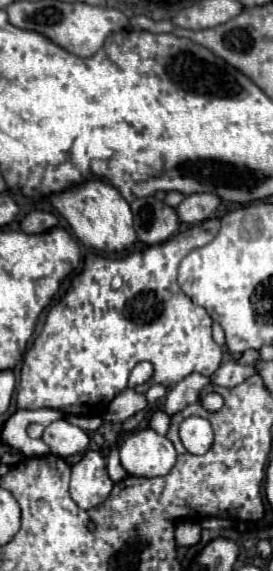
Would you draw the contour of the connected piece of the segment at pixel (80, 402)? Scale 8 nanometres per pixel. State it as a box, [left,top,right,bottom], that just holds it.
[17,219,221,417]

